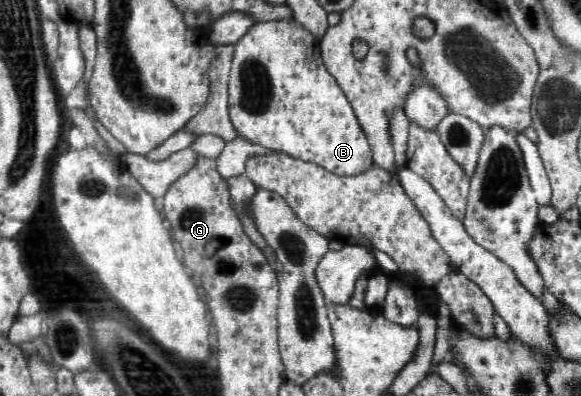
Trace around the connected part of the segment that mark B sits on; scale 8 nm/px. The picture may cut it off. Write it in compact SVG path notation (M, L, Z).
M260 24L235 42L228 83L228 111L238 135L272 151L318 164L340 176L354 176L374 166L371 146L357 113L323 63L320 40L299 24Z

